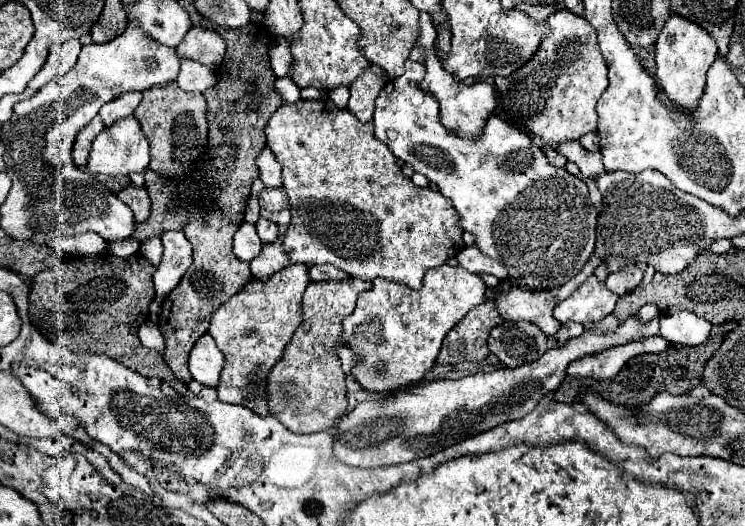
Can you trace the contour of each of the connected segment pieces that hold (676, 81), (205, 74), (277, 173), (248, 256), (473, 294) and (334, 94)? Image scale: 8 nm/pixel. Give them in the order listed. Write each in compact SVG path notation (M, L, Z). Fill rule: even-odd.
M671 15L667 19L655 47L657 47L657 57L655 57L657 73L655 75L657 75L659 87L669 97L669 107L673 107L681 113L693 113L699 105L701 93L705 91L707 71L717 57L717 43L699 25L695 25L683 17Z
M183 59L181 61L181 71L177 77L177 83L183 91L199 91L205 93L207 89L217 85L217 75L215 71L211 71L209 67L191 61L191 59Z
M265 147L261 157L257 157L257 167L259 167L259 175L261 175L261 181L265 183L265 187L283 187L283 181L281 181L281 165L277 163L275 155Z
M241 223L241 229L235 233L235 243L233 243L233 251L241 261L251 261L261 253L261 239L255 231L255 225L251 223Z
M459 265L429 269L419 291L405 283L375 279L373 289L361 293L355 311L343 321L345 343L361 353L361 361L353 369L355 381L367 391L379 393L421 381L433 369L443 337L467 311L485 301L485 291L487 285L483 279Z
M339 85L339 89L333 89L333 91L331 91L331 101L333 101L337 107L347 107L349 89L347 89L345 85Z

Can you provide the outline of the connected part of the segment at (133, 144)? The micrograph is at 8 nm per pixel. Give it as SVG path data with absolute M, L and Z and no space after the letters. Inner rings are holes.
M133 115L115 121L113 125L105 127L93 141L93 149L87 163L87 173L105 173L105 175L131 175L143 173L149 167L149 143L141 131L141 125L135 121Z

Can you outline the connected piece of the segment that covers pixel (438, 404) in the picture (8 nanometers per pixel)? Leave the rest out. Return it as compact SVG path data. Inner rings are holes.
M633 315L625 323L621 323L615 333L585 331L581 337L569 339L563 347L549 349L549 353L545 353L531 365L477 373L459 381L431 381L395 391L393 395L379 401L359 403L335 425L333 455L341 463L349 463L353 467L385 467L429 457L485 429L493 429L505 421L525 417L531 409L535 409L541 397L559 387L571 361L601 353L613 345L623 345L627 341L657 335L657 331L659 319L643 325Z

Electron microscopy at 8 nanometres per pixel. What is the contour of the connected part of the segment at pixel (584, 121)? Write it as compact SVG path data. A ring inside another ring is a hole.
M563 9L549 19L549 33L525 67L509 77L493 77L499 103L505 115L519 127L537 135L545 145L579 141L585 133L597 131L595 103L609 85L607 65L597 49L595 29L583 17Z

